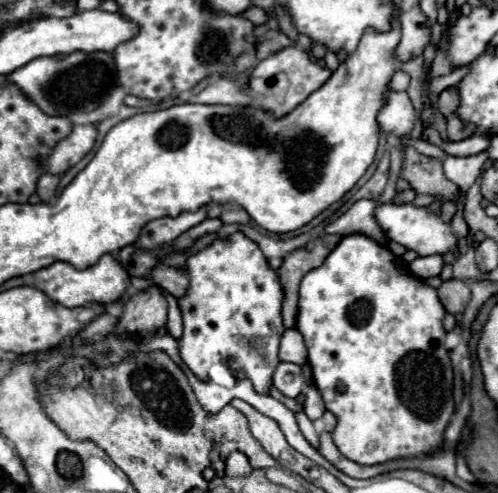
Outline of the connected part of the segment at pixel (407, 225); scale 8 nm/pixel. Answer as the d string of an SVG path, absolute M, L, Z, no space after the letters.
M380 203L376 207L374 217L390 241L396 241L396 243L404 245L406 249L416 251L420 257L434 255L434 253L444 255L446 251L454 249L454 245L458 243L458 237L452 233L450 223L444 223L440 215L430 213L426 207L414 207L412 203L406 203L406 205L394 205L394 203L382 205Z

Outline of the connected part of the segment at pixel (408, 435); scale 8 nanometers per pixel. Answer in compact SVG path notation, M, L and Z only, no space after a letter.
M348 235L340 239L340 245L336 245L336 249L326 257L326 261L318 267L312 269L300 283L300 301L298 301L298 321L296 321L296 329L304 335L306 341L306 349L308 349L308 363L310 363L310 355L312 355L312 375L314 375L314 383L322 393L322 399L326 403L326 409L330 413L334 413L334 417L338 419L336 429L332 431L334 443L340 449L340 453L344 453L348 459L360 463L360 465L376 465L376 463L384 463L388 459L396 459L396 457L416 457L420 453L428 455L434 449L442 447L442 435L446 425L452 419L454 413L454 399L452 399L452 365L450 365L450 357L448 357L448 349L444 347L444 339L446 339L446 331L442 327L442 319L446 315L436 289L426 285L422 279L414 277L408 271L400 271L394 267L394 253L384 247L378 245L376 241L372 241L366 235Z

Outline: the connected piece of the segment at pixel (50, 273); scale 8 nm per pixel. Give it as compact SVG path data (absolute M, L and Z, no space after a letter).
M104 255L104 257L100 257L100 261L96 265L90 265L86 269L74 269L68 263L54 261L52 265L34 273L34 285L40 291L44 291L48 297L52 297L52 301L56 301L64 307L82 307L90 301L94 301L94 303L118 301L126 293L130 279L128 279L128 273L124 273L124 269L120 269L120 263L116 261L114 255Z

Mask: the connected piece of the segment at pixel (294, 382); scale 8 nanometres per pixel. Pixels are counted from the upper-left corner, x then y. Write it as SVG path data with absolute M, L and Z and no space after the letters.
M280 363L274 373L274 387L286 397L296 397L304 387L302 369L296 363Z

